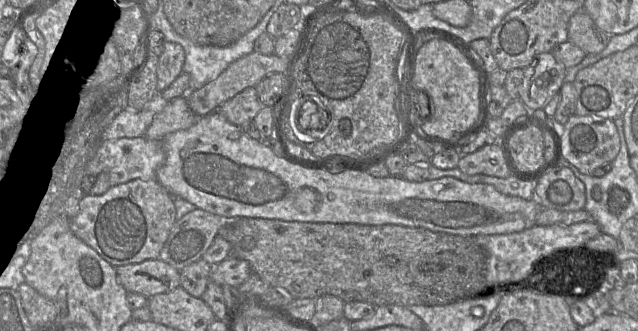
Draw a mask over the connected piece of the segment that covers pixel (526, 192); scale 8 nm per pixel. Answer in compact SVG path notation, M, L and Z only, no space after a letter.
M428 165L429 180L435 180L443 177L454 177L467 183L486 183L494 186L504 194L518 196L523 199L534 199L536 181L519 180L513 176L508 178L499 178L485 174L468 175L458 168L443 170L432 165Z

